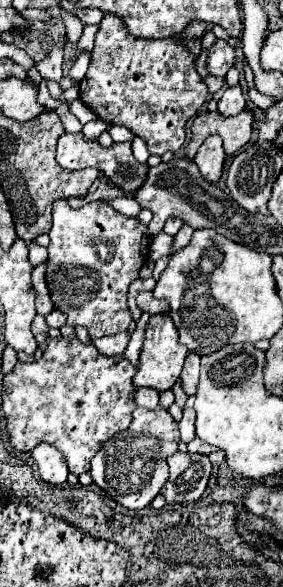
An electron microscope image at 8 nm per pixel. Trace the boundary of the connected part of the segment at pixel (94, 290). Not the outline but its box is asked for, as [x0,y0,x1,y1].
[47,199,151,339]

